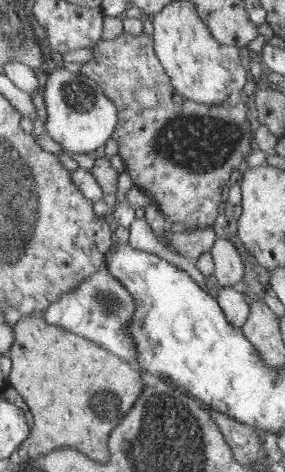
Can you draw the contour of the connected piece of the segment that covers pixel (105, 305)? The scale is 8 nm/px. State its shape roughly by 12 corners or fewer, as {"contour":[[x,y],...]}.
{"contour":[[104,268],[46,319],[139,364],[137,301]]}

